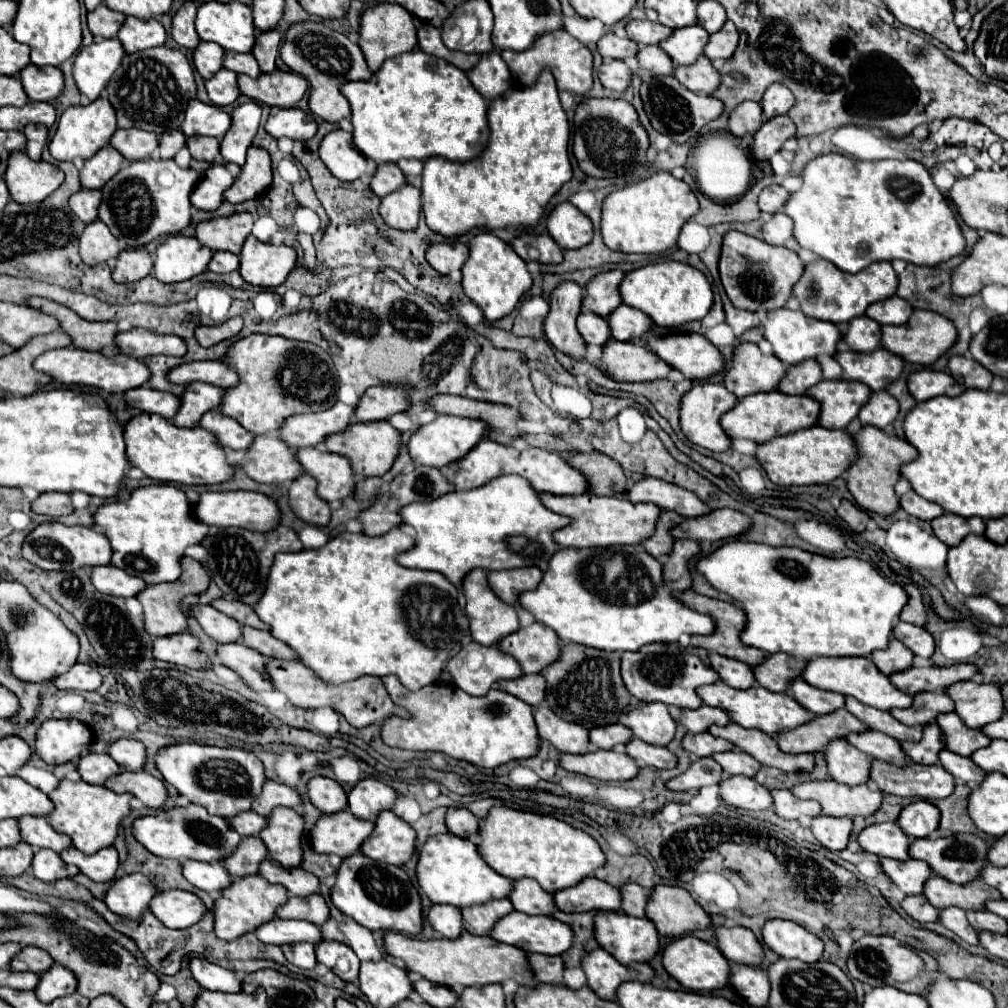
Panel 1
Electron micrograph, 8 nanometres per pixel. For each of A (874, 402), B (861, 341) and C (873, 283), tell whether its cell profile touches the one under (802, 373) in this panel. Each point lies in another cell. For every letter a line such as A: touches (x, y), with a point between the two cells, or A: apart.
A: apart
B: apart
C: apart

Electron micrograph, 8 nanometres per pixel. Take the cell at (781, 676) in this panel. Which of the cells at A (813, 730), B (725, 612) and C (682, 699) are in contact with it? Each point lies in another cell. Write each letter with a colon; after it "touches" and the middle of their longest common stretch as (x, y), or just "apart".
A: apart
B: touches (760, 661)
C: apart

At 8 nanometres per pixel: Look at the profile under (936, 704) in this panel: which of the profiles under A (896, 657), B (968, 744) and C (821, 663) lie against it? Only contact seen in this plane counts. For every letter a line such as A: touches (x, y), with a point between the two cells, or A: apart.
A: apart
B: touches (943, 712)
C: touches (903, 707)

